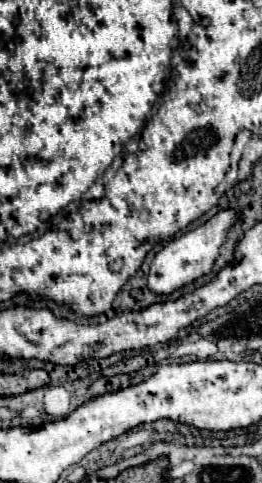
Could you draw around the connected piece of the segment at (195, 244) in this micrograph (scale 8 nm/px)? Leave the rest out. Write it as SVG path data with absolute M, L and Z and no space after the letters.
M223 210L217 216L213 216L209 222L205 222L203 226L171 240L161 252L155 254L153 262L151 262L151 270L149 270L149 288L155 294L171 294L173 290L191 284L193 280L197 280L199 276L207 274L219 254L221 244L225 242L227 230L231 228L231 224L237 220L237 212L233 210Z

